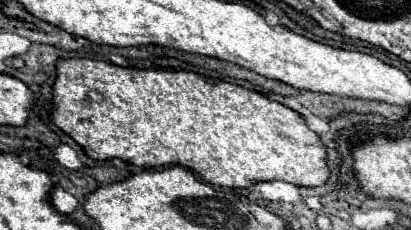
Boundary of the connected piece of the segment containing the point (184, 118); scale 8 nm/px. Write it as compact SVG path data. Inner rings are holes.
M83 58L83 59L61 59L57 63L57 79L53 83L53 103L55 103L55 109L51 113L51 119L53 123L63 129L67 135L71 135L81 147L83 151L91 157L91 159L121 159L121 161L127 161L131 165L137 165L137 167L151 167L151 169L157 169L157 167L165 167L165 165L181 165L181 167L187 167L195 173L199 173L207 183L215 185L215 187L231 187L231 189L247 189L259 181L287 181L287 183L295 183L295 185L301 185L301 187L319 187L323 183L327 183L329 179L329 167L327 167L327 149L325 145L321 143L319 135L315 131L311 131L305 123L305 119L277 103L277 101L271 101L267 99L265 95L257 93L257 91L251 91L251 89L245 89L245 87L239 87L235 83L229 83L229 81L213 81L213 79L205 79L197 73L191 73L191 71L165 71L165 69L135 69L135 67L119 67L119 65L113 65L113 63L107 63L107 61L95 61L95 59Z

